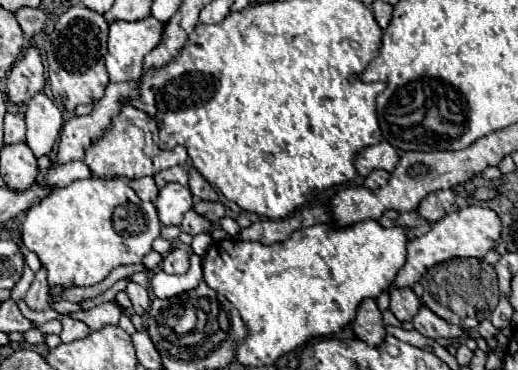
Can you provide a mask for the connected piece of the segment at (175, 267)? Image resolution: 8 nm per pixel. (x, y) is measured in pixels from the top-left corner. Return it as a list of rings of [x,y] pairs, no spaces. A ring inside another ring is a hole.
[[[171,250],[163,258],[163,270],[167,274],[185,274],[189,270],[189,254],[185,250]]]

